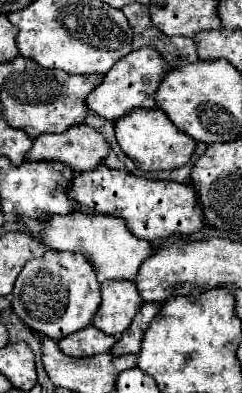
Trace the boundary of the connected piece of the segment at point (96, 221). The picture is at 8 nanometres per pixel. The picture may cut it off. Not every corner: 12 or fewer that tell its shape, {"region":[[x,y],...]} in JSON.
{"region":[[71,211],[41,241],[85,255],[99,283],[135,279],[153,251],[125,219]]}

